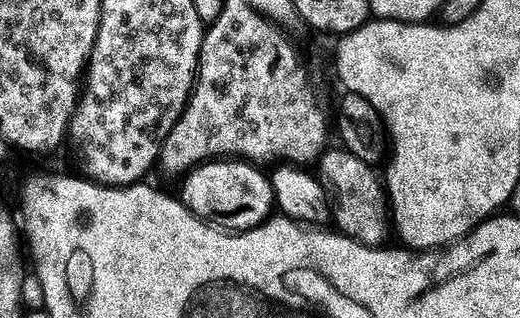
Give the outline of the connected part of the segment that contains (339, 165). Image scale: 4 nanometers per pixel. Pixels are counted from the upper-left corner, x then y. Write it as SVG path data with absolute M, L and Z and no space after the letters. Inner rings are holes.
M342 147L323 152L317 166L317 174L321 187L325 189L326 200L329 203L331 220L335 228L366 247L383 246L384 239L390 234L388 217L388 203L378 177L371 167L355 152ZM386 218L386 219L385 219ZM337 225L337 226L336 226Z

